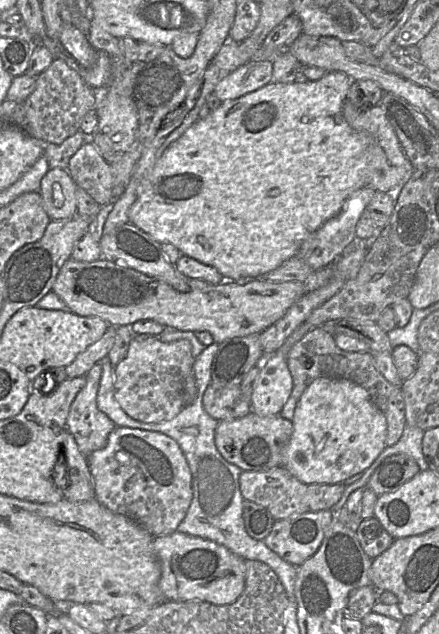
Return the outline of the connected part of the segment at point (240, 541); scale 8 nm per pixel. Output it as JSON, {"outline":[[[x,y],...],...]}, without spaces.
{"outline":[[[207,331],[194,333],[197,339],[206,346],[194,360],[193,375],[197,396],[191,403],[185,404],[174,418],[157,423],[145,423],[128,416],[115,399],[114,366],[107,358],[100,362],[102,374],[96,397],[97,407],[114,422],[116,427],[159,432],[173,439],[181,448],[191,471],[192,500],[176,531],[213,541],[244,560],[264,562],[276,573],[290,596],[295,597],[297,567],[283,560],[268,548],[263,540],[250,537],[245,530],[242,516],[244,499],[239,489],[239,477],[242,470],[227,462],[218,452],[214,441],[218,421],[207,414],[202,405],[203,394],[211,383],[211,364],[219,344],[214,342],[212,335]]]}

